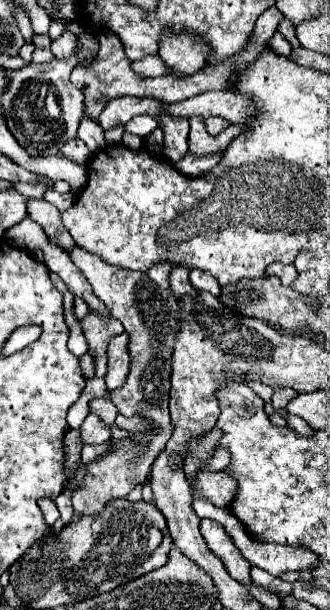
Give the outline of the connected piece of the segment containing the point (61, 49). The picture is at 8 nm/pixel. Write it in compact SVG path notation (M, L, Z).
M65 30L57 40L53 40L51 52L53 52L55 58L59 58L59 60L69 60L71 54L77 50L77 48L75 48L75 42L79 42L79 38L77 38L73 32Z

